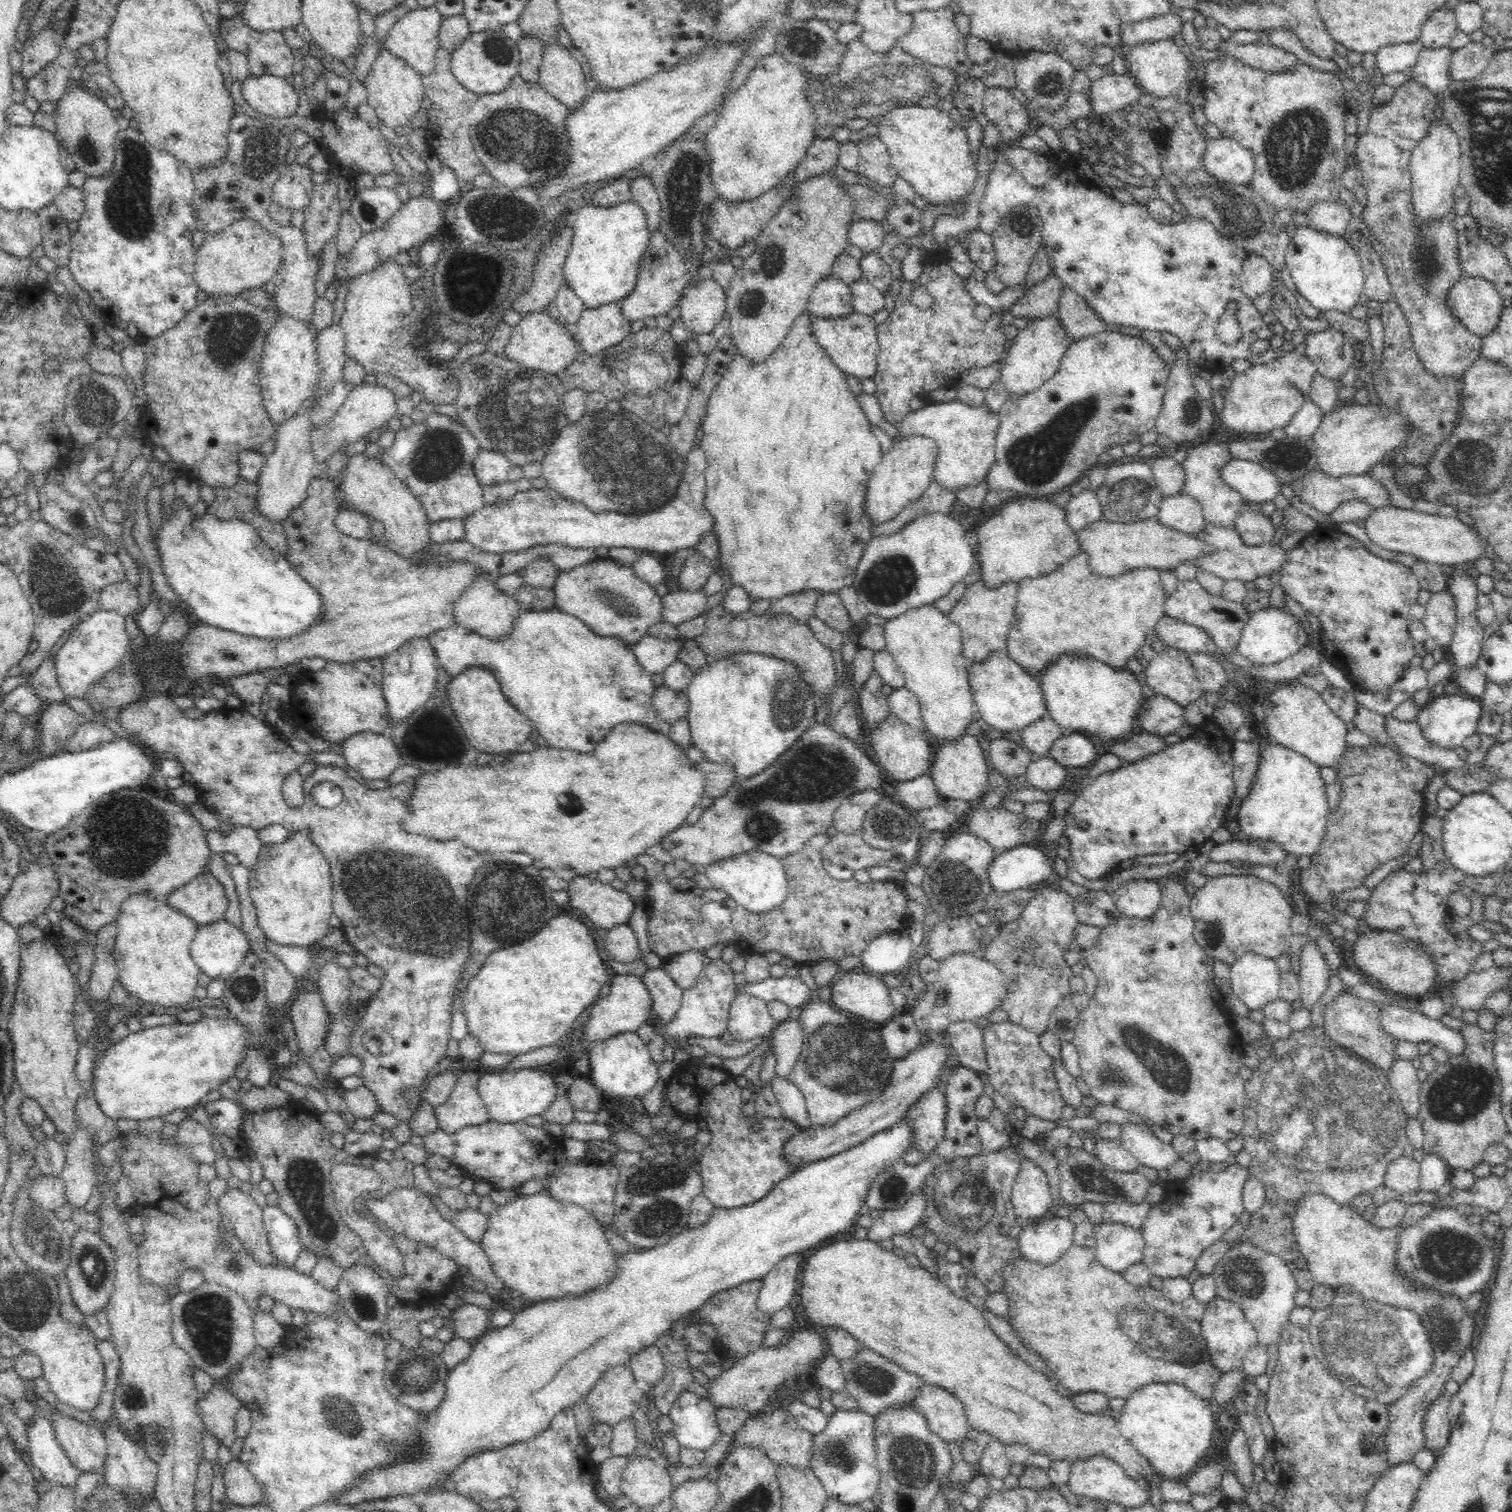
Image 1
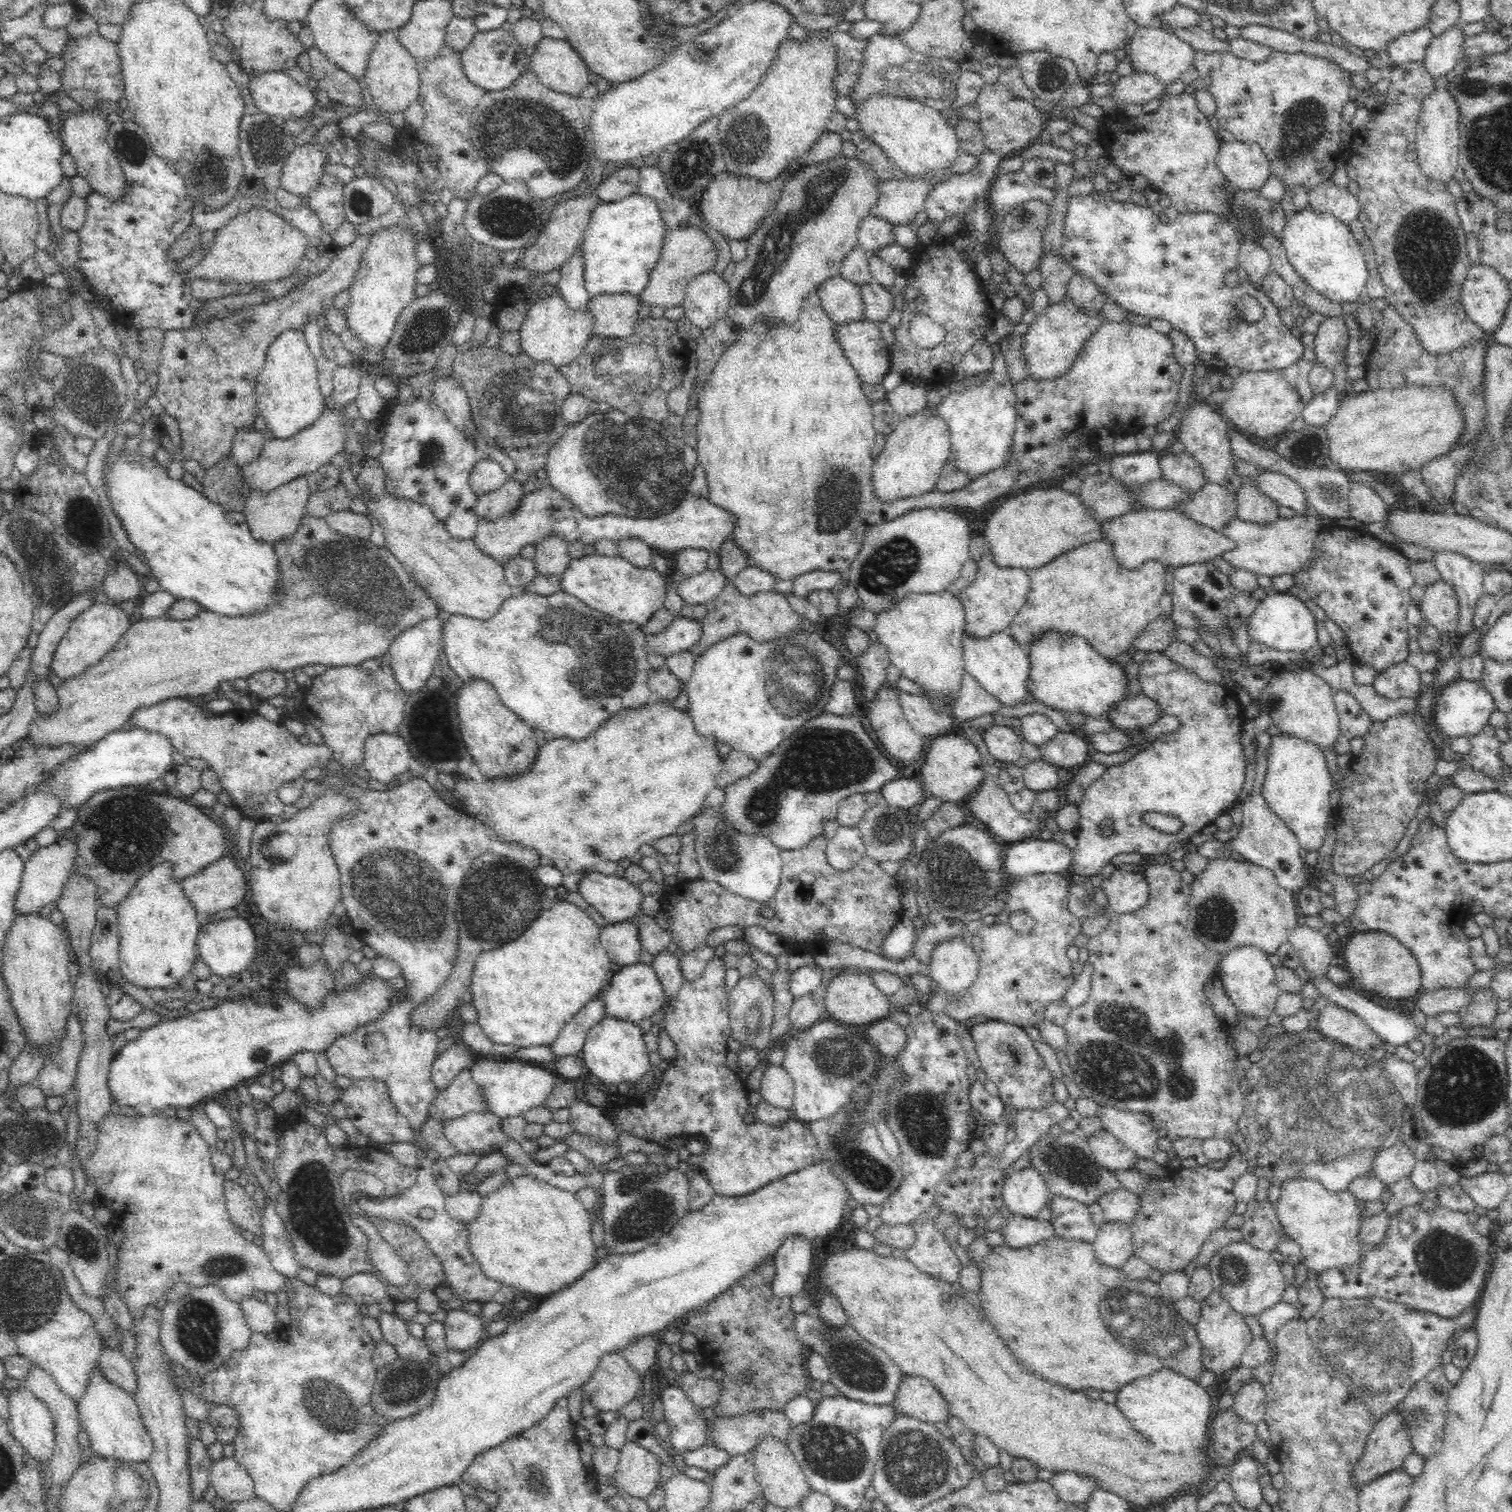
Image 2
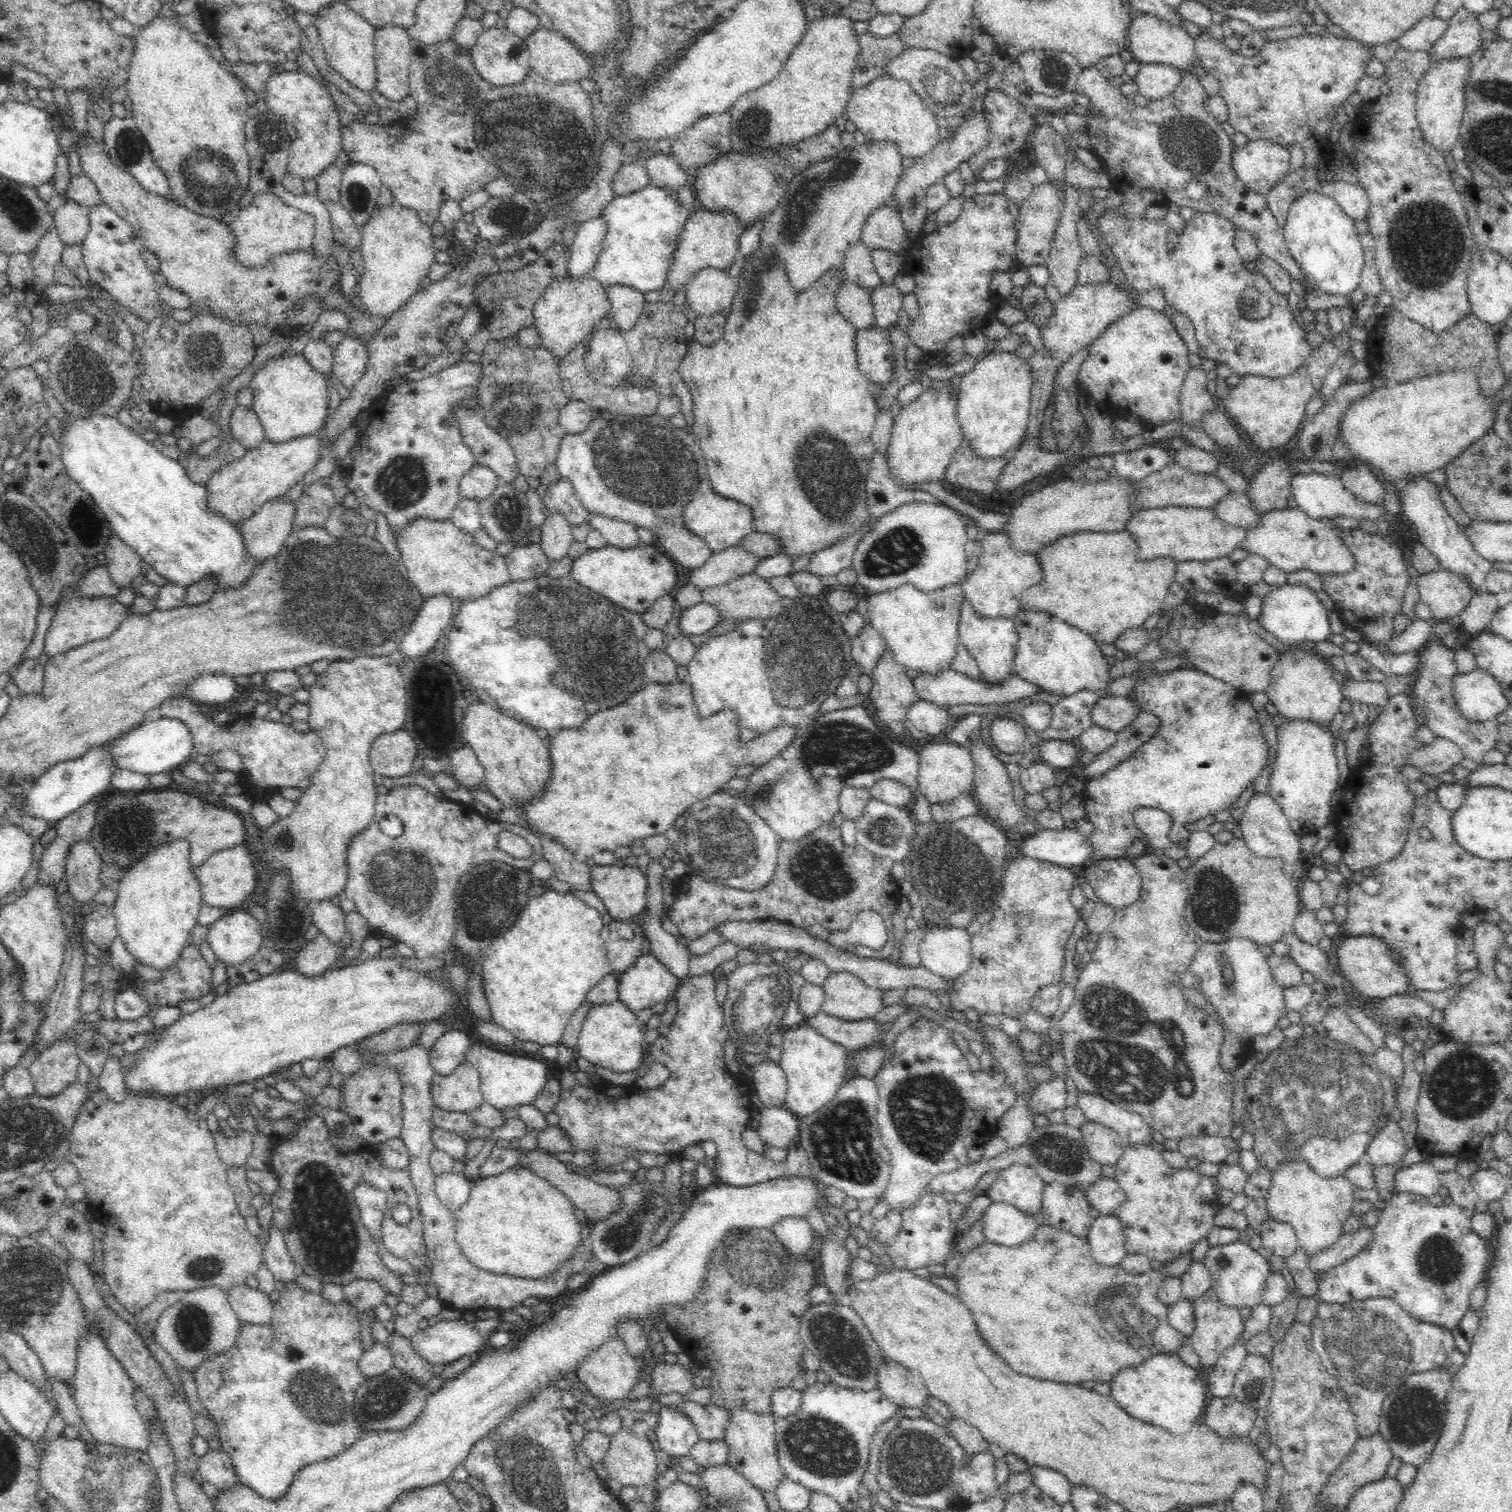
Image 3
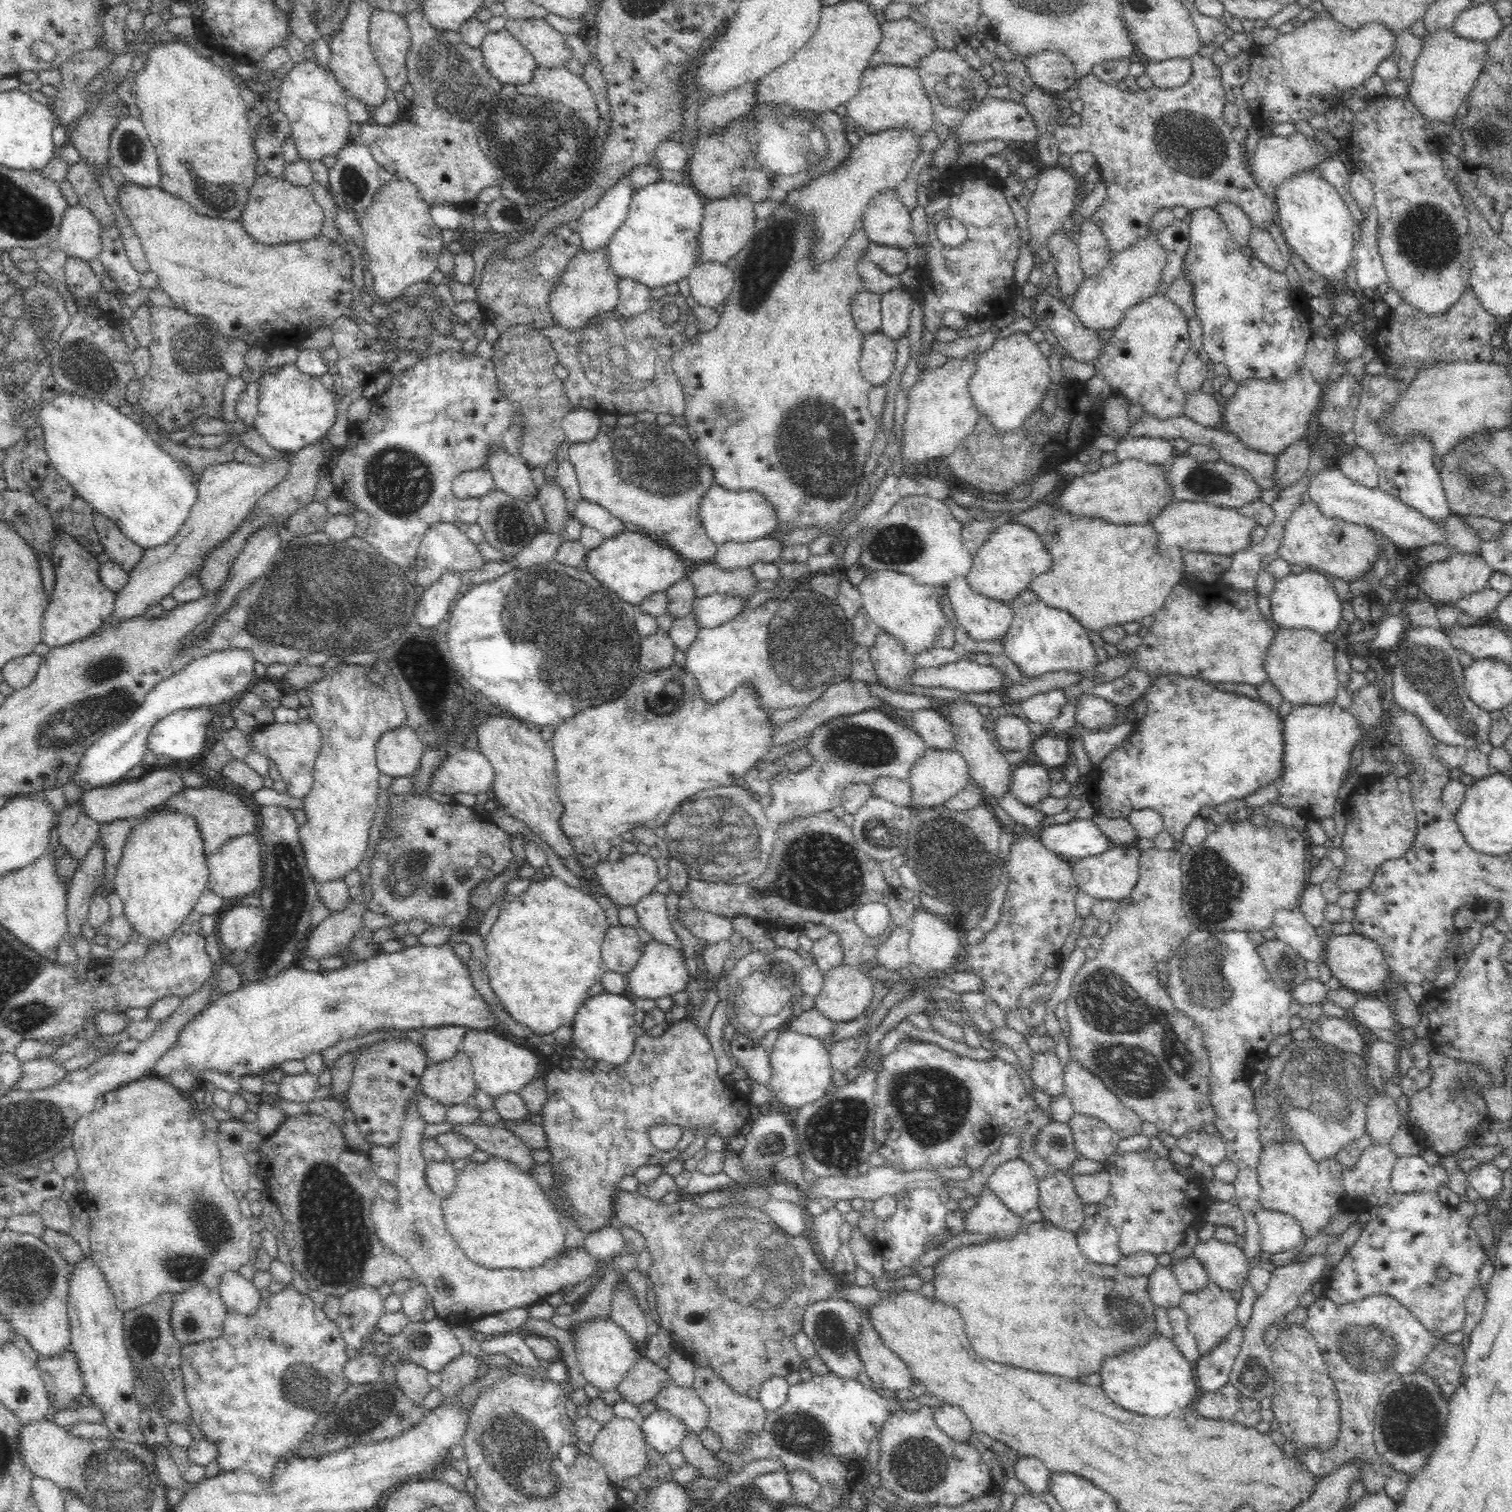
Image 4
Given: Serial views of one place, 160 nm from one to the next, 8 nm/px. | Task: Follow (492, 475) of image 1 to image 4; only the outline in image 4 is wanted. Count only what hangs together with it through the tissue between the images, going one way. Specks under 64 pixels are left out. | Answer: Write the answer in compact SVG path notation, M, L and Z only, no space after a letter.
M472 469L466 472L461 472L459 476L454 478L453 496L458 499L478 498L491 492L493 486L493 477L489 470Z

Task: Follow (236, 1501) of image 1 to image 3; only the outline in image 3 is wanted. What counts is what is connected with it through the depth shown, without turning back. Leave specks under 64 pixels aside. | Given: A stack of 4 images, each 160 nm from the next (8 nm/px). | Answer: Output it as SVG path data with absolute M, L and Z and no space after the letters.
M210 1450L198 1460L198 1472L204 1481L213 1484L219 1492L241 1484L230 1456L221 1450Z

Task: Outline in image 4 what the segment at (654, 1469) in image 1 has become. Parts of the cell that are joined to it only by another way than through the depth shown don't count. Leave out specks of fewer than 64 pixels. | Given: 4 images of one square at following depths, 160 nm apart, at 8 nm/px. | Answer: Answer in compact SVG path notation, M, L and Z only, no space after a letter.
M615 1416L613 1420L603 1426L598 1433L597 1440L590 1446L592 1459L602 1466L607 1477L617 1486L622 1487L624 1480L632 1478L632 1476L637 1477L647 1468L649 1445L646 1443L639 1421Z

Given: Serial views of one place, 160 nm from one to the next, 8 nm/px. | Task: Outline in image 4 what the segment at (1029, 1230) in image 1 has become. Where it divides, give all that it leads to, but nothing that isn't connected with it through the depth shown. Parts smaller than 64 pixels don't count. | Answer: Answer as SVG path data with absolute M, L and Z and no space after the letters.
M988 1186L982 1189L976 1199L976 1205L964 1216L964 1230L978 1232L999 1239L1010 1239L1016 1236L1027 1224L1024 1217L1014 1214Z

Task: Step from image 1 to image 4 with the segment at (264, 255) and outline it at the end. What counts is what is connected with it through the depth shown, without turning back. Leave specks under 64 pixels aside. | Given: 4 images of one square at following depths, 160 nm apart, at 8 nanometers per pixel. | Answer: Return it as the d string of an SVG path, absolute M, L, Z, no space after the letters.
M264 173L254 181L239 222L256 242L266 246L314 238L325 219L322 207L316 202L318 195L315 187L290 184L284 175L276 178Z

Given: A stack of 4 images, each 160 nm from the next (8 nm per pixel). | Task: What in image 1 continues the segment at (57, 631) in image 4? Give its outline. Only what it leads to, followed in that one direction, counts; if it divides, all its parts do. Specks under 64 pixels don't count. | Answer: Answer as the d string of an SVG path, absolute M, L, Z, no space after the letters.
M96 610L92 616L86 616L82 622L78 622L69 632L68 639L57 652L55 658L55 671L58 684L62 687L66 697L84 699L89 694L90 687L94 686L98 680L102 680L108 672L112 672L125 658L126 652L130 648L130 639L124 627L124 617L116 611Z

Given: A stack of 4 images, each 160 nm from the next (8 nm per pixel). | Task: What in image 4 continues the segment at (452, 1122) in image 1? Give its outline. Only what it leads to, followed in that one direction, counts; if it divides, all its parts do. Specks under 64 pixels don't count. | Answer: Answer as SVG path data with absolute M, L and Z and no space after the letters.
M458 1050L452 1060L428 1063L420 1090L444 1106L464 1104L477 1088L469 1056Z

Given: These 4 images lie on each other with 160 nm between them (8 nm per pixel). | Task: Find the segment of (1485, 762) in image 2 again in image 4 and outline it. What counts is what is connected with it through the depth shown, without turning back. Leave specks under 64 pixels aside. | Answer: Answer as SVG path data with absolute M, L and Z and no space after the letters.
M1426 626L1407 627L1393 649L1398 655L1398 663L1390 668L1396 704L1413 712L1440 743L1460 745L1470 750L1488 741L1492 726L1490 714L1478 708L1468 697L1459 650L1451 645L1445 633Z

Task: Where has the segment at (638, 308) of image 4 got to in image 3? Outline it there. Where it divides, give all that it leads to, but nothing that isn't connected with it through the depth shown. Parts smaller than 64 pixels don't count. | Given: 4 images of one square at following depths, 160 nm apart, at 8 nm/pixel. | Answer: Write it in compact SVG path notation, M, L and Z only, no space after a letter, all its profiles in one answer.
M621 284L605 289L611 302L611 309L607 317L614 320L619 331L634 328L646 302L643 297L644 293L634 290L631 286L622 286Z

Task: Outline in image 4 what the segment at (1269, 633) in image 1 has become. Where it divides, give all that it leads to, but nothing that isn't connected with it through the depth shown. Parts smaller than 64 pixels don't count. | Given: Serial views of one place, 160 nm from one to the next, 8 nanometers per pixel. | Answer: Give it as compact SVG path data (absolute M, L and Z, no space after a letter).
M1305 568L1298 574L1289 572L1288 576L1278 579L1269 597L1271 618L1282 628L1309 628L1318 634L1331 636L1342 619L1340 598L1332 583L1328 582L1326 575L1312 568Z

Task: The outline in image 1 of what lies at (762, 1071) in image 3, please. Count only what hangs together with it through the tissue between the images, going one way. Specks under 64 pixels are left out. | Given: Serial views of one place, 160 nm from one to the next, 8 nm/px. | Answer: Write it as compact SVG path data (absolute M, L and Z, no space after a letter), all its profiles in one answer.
M775 1074L770 1080L772 1092L776 1095L782 1116L795 1122L800 1129L812 1127L812 1121L806 1110L806 1099L802 1091L789 1079Z

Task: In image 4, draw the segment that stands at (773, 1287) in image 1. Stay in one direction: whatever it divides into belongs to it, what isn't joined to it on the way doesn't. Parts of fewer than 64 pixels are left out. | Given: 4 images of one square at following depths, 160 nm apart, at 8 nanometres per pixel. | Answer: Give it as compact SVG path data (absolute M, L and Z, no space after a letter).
M774 1197L764 1202L763 1211L788 1235L802 1236L805 1228L804 1210L801 1206Z

